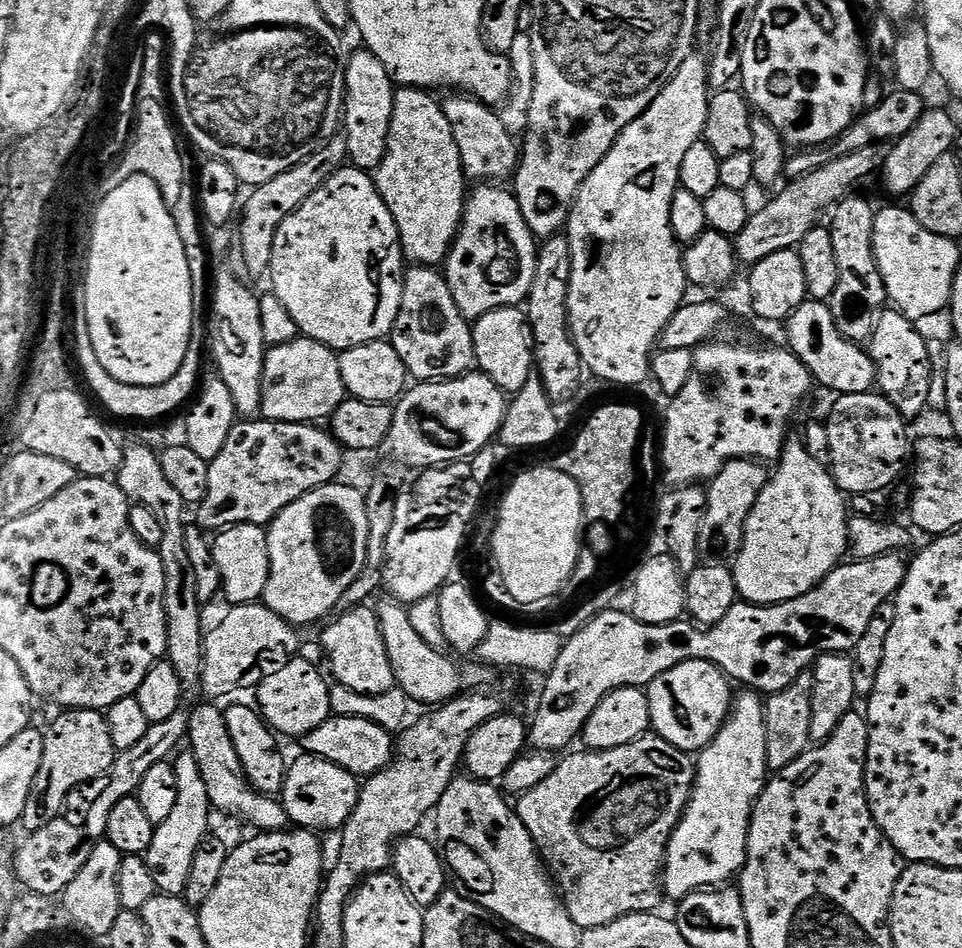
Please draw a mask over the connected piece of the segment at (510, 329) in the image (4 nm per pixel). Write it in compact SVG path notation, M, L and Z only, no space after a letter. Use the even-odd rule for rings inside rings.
M518 306L499 308L479 317L472 327L472 341L479 371L491 378L507 395L523 390L534 374L534 348L530 339L527 313Z

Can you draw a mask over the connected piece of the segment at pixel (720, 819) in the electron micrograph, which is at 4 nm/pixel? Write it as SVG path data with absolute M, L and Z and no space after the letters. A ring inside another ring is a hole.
M751 690L741 693L741 696L739 693L735 697L732 711L728 713L728 720L720 728L720 732L698 753L692 797L688 799L684 816L678 822L664 855L662 892L673 902L686 899L692 892L727 885L731 876L733 879L743 870L748 857L748 827L752 821L752 808L756 805L756 799L760 797L770 773L766 762L765 701Z

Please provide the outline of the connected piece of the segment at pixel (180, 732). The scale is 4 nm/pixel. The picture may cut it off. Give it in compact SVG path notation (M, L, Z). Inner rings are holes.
M181 708L166 718L165 722L149 725L145 737L143 737L137 745L117 755L115 762L112 764L112 769L106 778L106 786L91 802L86 812L86 830L89 836L92 837L90 839L98 840L104 836L106 823L109 822L110 813L114 806L116 806L122 798L135 795L139 791L142 778L146 776L150 767L167 761L177 751L176 746L180 742L182 744L188 735L189 720L190 710Z

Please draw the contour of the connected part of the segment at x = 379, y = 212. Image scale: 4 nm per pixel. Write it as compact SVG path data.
M345 166L335 172L321 188L314 190L314 194L310 194L310 198L306 198L306 202L302 202L302 206L298 206L298 210L291 212L286 218L286 222L282 222L282 226L278 226L278 234L274 238L274 254L270 269L270 277L272 276L270 288L278 298L282 298L282 306L286 306L286 310L290 310L294 322L298 322L301 333L307 339L317 340L319 344L324 344L337 353L341 353L348 348L362 346L366 342L383 340L391 333L394 322L398 318L398 310L402 306L405 271L406 261L404 253L400 251L398 226L394 222L394 214L390 214L386 202L382 202L382 198L378 194L375 179L360 168Z

